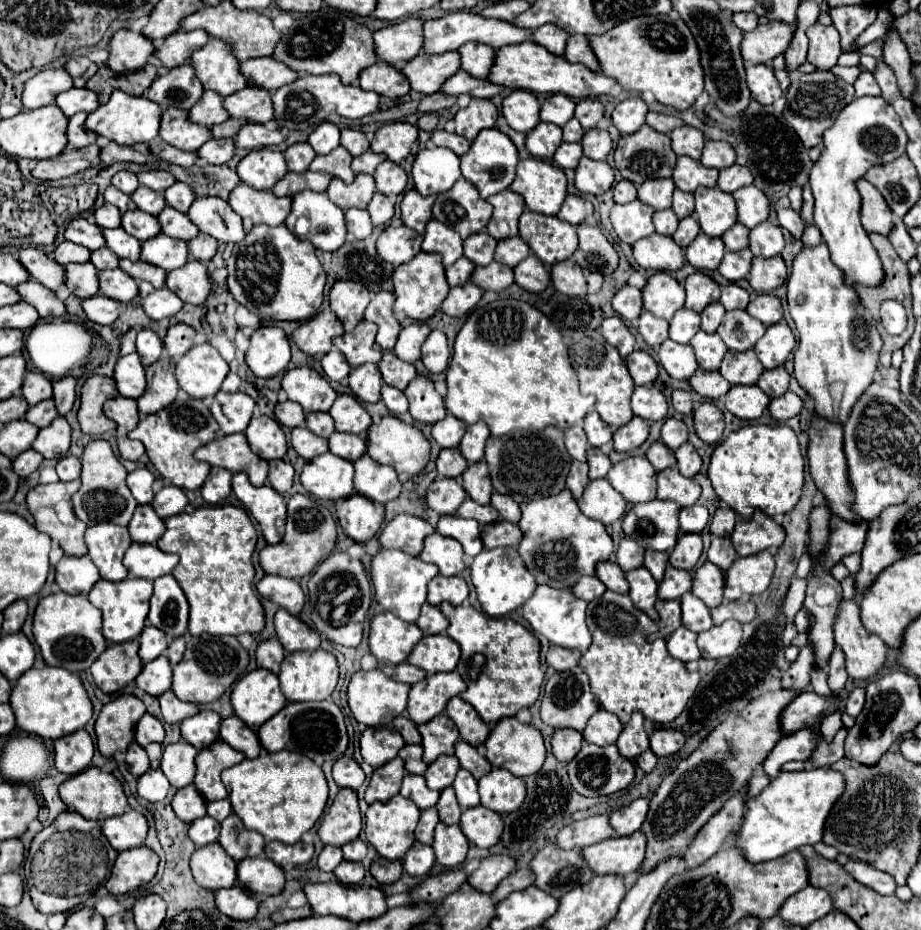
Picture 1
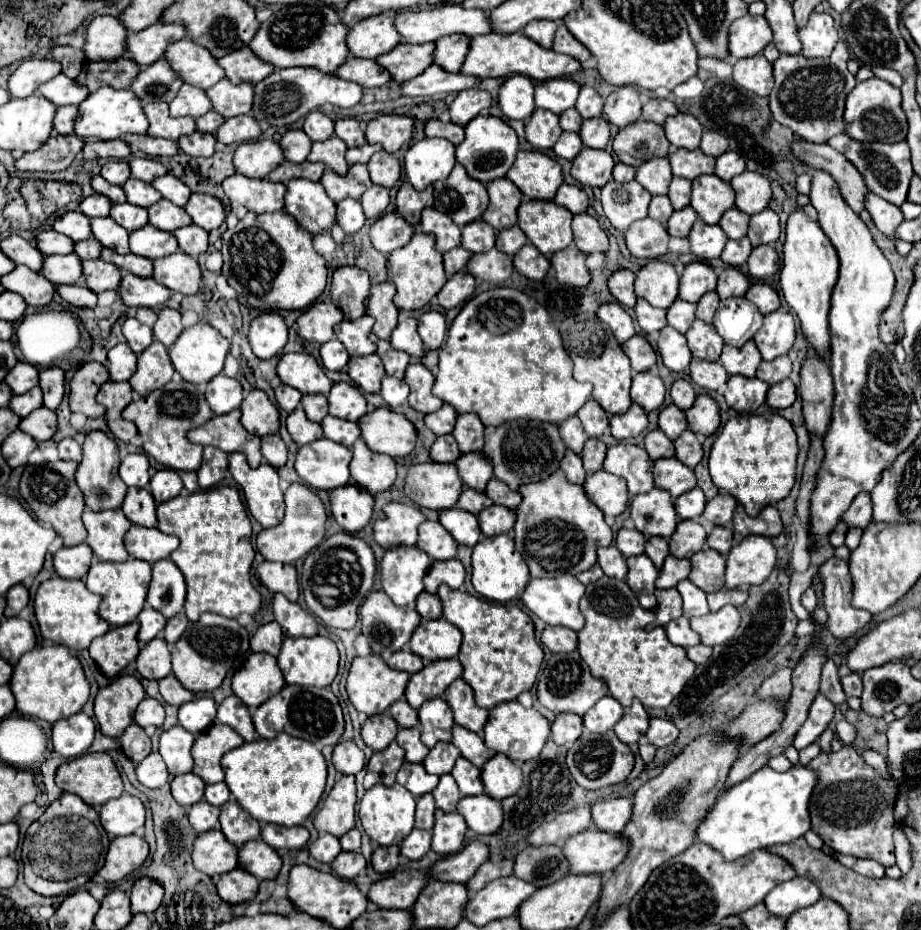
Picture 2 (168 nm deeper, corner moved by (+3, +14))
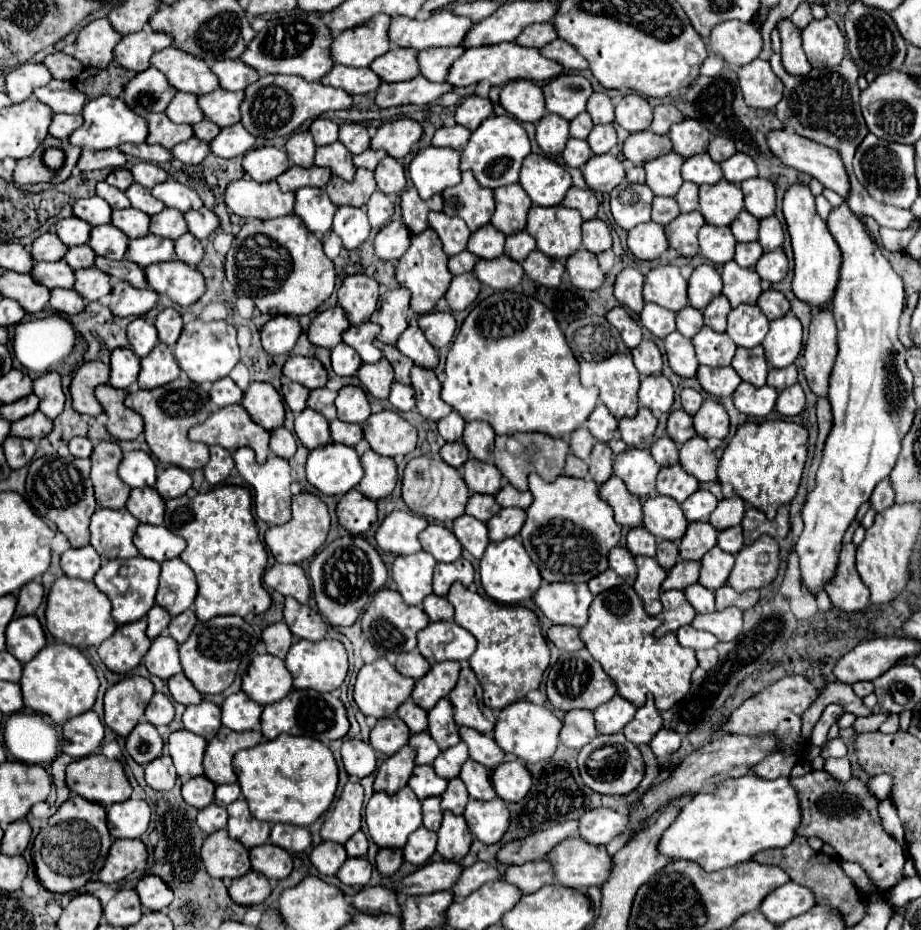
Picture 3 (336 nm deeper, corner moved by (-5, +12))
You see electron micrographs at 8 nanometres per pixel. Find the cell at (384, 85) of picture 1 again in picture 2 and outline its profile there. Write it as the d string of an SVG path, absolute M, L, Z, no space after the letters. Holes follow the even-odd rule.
M348 56L348 60L336 70L336 76L356 82L362 88L378 88L390 80L390 72L386 68L380 68L380 64L376 64L374 60L354 56Z

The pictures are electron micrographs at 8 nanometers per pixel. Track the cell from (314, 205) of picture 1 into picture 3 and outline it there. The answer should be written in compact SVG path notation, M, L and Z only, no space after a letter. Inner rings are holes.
M304 188L296 192L294 214L306 224L310 232L330 232L336 206L322 188Z

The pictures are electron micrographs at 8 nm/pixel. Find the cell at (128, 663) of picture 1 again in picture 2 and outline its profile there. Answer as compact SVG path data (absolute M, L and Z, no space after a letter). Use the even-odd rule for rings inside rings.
M130 622L126 626L110 628L104 636L92 640L88 648L90 656L108 678L118 676L130 662L136 660L140 652L136 634L138 622Z

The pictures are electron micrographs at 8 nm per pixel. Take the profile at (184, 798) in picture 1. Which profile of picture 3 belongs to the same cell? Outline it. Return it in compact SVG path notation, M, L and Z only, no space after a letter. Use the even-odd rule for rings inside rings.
M196 776L182 784L182 798L190 806L196 806L198 810L202 810L214 802L214 790L216 790L216 784L212 784L206 776Z

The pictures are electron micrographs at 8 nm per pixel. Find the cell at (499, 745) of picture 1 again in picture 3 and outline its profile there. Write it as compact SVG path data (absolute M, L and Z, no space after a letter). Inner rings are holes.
M518 700L500 710L496 728L494 728L494 740L498 742L498 746L504 752L514 754L516 758L520 758L524 762L534 764L540 760L548 760L556 752L560 728L562 728L562 720L558 716L554 716L552 710L548 710L546 706L536 706L528 700Z

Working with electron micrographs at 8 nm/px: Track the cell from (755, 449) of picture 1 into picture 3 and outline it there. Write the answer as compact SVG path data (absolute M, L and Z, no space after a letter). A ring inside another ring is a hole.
M758 420L740 426L724 450L718 468L718 480L730 482L736 494L760 508L768 520L776 516L778 506L788 504L800 486L802 470L806 464L808 430L788 420Z

